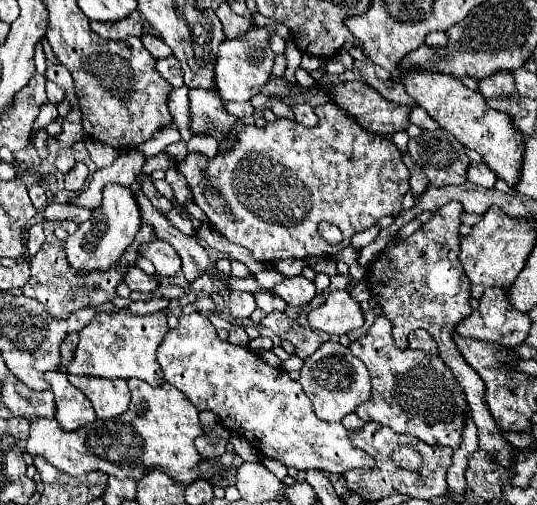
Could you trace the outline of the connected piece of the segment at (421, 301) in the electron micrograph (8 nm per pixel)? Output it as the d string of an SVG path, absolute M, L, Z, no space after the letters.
M451 201L445 207L437 209L437 213L419 227L411 237L403 239L391 239L383 253L367 267L367 285L371 291L371 297L381 307L383 315L393 323L393 339L399 349L409 347L409 333L415 329L425 329L433 335L433 339L439 345L439 357L447 363L447 367L457 375L457 381L465 387L467 403L469 403L469 415L477 425L479 431L479 449L491 451L497 455L497 459L507 467L511 463L511 445L503 439L499 433L499 427L495 425L489 407L483 399L485 383L465 363L461 353L457 351L457 345L451 339L451 333L455 329L455 323L471 315L471 289L469 289L469 277L463 277L463 267L457 259L459 255L459 227L461 227L461 213L463 205L459 201Z

